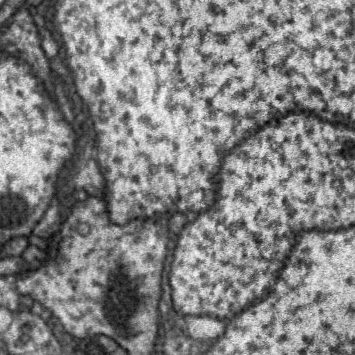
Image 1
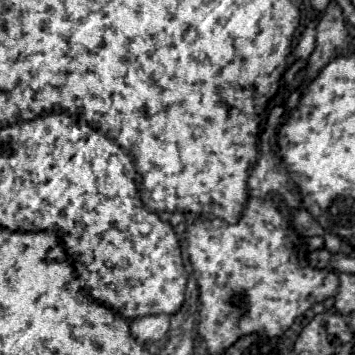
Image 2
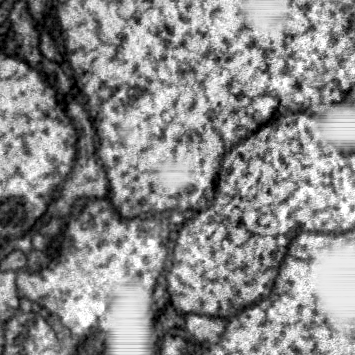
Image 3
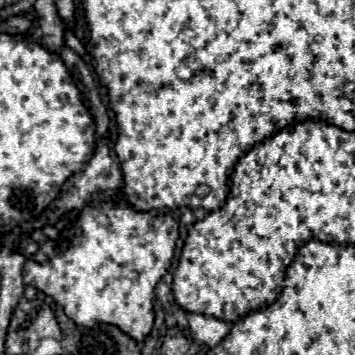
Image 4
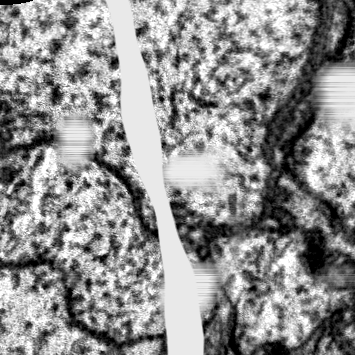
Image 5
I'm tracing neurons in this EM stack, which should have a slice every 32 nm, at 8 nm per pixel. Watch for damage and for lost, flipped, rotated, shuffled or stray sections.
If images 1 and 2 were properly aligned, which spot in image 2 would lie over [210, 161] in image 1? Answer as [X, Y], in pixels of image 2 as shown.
[144, 161]

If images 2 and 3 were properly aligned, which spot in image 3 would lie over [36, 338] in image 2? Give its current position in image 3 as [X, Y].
[318, 338]

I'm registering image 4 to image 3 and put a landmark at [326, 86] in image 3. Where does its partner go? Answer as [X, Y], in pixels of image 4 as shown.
[346, 96]

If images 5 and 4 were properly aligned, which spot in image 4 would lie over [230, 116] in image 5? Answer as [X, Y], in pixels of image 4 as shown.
[150, 95]

